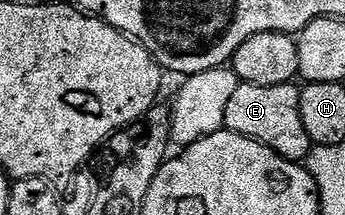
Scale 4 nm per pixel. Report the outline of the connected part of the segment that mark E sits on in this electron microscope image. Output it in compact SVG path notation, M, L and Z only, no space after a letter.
M241 82L226 105L224 128L242 134L293 162L307 161L314 147L310 134L306 134L306 126L302 126L300 88L295 83L254 86Z

